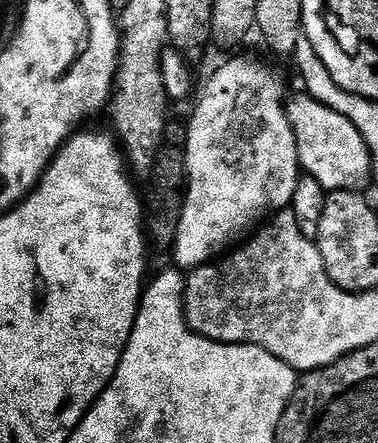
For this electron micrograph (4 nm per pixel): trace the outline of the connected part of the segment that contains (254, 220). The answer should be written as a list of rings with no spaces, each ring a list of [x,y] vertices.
[[[232,60],[222,65],[205,82],[204,93],[192,112],[192,121],[186,124],[188,178],[174,249],[177,269],[191,270],[213,263],[218,254],[227,253],[233,246],[239,245],[261,222],[291,205],[302,169],[285,100],[283,78],[274,69],[251,64],[248,60]]]

